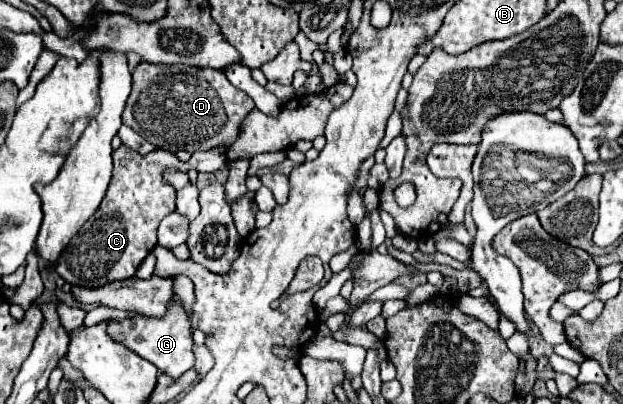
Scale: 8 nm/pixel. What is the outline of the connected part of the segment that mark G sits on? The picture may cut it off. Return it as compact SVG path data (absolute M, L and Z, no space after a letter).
M178 301L170 305L170 313L166 317L148 317L148 315L136 315L124 321L108 319L108 333L112 337L120 337L126 347L130 347L140 357L154 363L162 373L166 373L172 379L178 379L194 365L194 353L192 353L192 333L190 333L190 317L182 309Z

